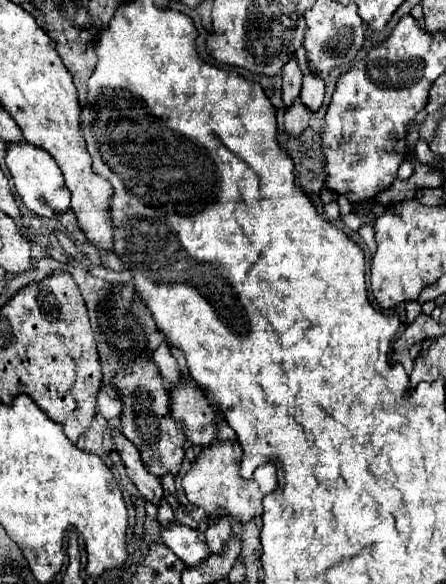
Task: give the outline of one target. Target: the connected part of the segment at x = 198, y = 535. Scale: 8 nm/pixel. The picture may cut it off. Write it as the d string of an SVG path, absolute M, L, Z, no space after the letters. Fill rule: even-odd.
M170 521L170 525L160 527L160 537L162 543L170 547L174 555L180 557L188 567L198 565L204 557L210 555L210 549L204 545L204 533L200 529L176 525L176 521Z

